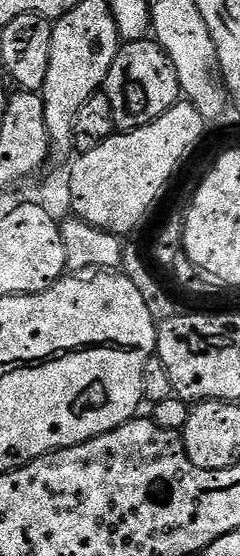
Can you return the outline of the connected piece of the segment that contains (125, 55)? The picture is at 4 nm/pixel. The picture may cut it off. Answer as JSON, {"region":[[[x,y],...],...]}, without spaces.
{"region":[[[145,37],[140,40],[128,40],[120,46],[119,53],[106,75],[103,93],[109,97],[113,107],[114,123],[116,128],[122,132],[135,130],[152,123],[161,114],[167,112],[182,96],[179,76],[173,61],[155,40]]]}

